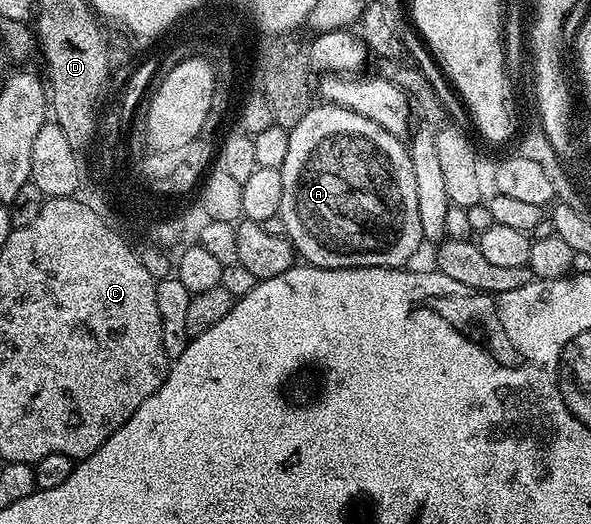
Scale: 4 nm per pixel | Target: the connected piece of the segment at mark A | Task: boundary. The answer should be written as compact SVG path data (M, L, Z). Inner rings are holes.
M320 102L318 105L312 106L305 117L298 122L297 127L290 130L291 136L289 137L289 153L285 153L285 161L282 165L283 184L285 189L281 192L281 209L279 216L285 221L285 229L287 230L286 236L290 239L291 244L295 246L298 258L306 261L312 267L398 267L402 268L415 255L415 250L425 243L423 238L423 230L421 229L421 213L419 212L419 198L417 197L417 177L413 173L413 165L411 164L411 152L405 146L404 140L393 137L393 133L385 133L385 129L381 129L381 125L377 125L377 121L373 121L369 117L361 117L361 113L355 113L353 109L345 107L338 107L332 103Z

